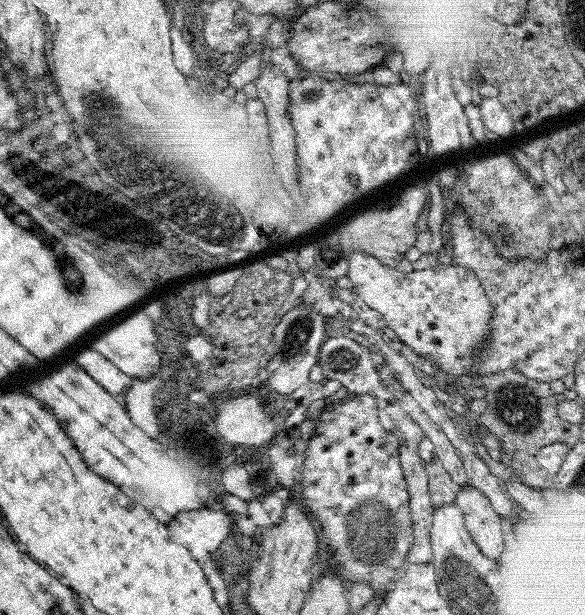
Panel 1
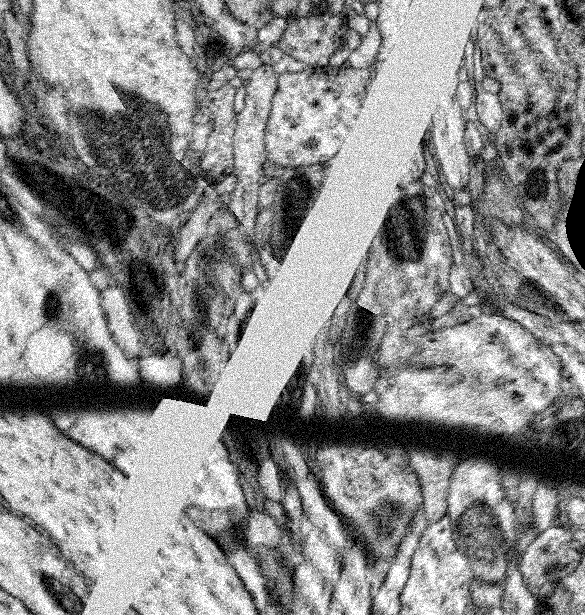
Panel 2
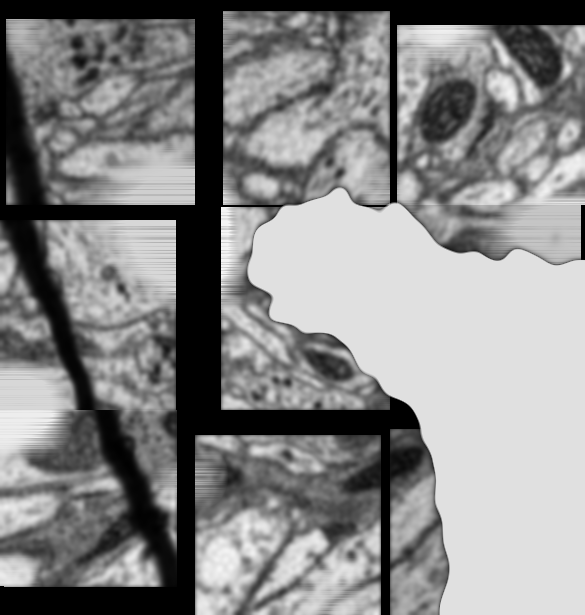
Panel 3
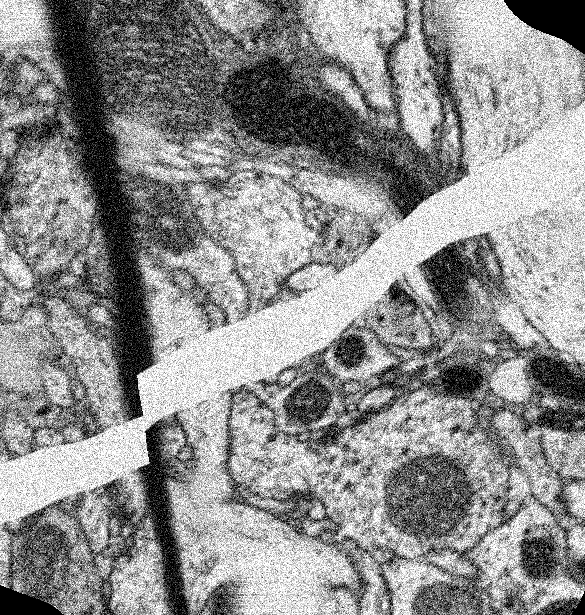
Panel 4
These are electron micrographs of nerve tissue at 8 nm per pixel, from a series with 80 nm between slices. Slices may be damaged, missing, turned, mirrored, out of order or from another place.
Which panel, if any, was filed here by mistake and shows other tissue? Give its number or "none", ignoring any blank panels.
none

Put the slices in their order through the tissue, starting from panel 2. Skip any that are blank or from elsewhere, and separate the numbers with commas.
2, 1, 3, 4

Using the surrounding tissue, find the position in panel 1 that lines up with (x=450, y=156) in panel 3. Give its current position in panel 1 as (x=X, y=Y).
(x=510, y=465)

